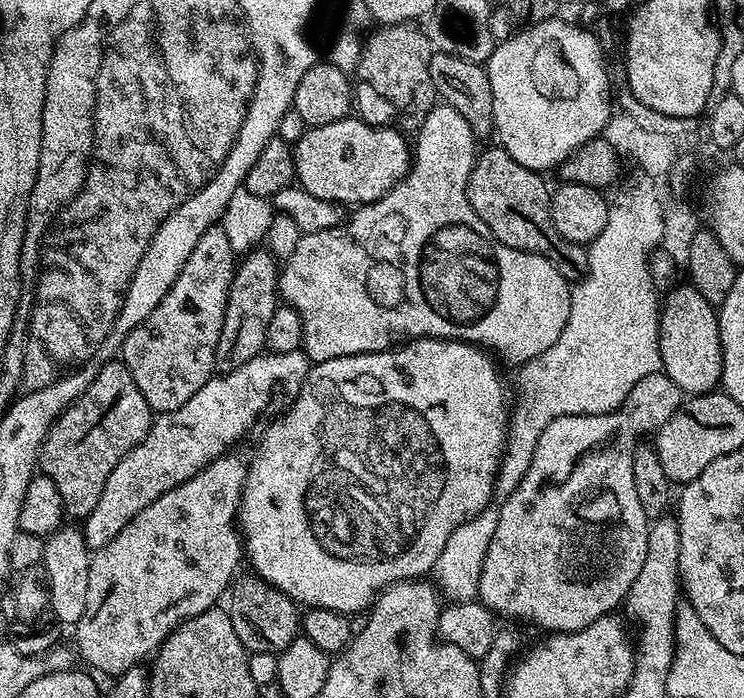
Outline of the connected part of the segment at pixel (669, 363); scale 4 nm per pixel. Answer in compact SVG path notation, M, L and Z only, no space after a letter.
M691 282L680 284L660 309L660 363L669 381L681 393L711 392L724 374L724 348L720 344L720 317L717 309Z

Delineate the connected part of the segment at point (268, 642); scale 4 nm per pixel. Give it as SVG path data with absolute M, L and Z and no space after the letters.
M241 575L231 585L230 596L232 592L232 601L226 604L228 616L234 622L234 634L238 634L242 646L247 648L249 653L282 653L286 650L286 646L290 646L290 642L296 640L301 631L302 616L298 611L298 605L280 588L267 584L261 576L247 575L244 577Z

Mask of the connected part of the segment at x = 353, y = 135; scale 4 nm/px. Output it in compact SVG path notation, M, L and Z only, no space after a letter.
M345 118L326 126L309 128L294 146L299 187L315 198L335 201L342 206L363 206L381 200L395 184L399 184L408 175L408 169L414 160L413 153L408 153L408 144L404 141L403 134L395 132L396 130L392 126L368 124L359 118Z

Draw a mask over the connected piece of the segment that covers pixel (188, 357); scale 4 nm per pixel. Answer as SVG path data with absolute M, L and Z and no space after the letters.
M213 226L198 238L198 246L190 250L190 258L182 266L178 278L170 286L170 290L154 306L154 310L137 328L128 328L123 337L122 363L134 374L134 382L138 382L138 390L152 407L153 413L178 410L185 402L190 402L202 386L211 380L216 372L216 347L222 334L222 322L226 318L228 291L232 285L232 276L238 267L238 253L231 248L230 241L220 226Z

